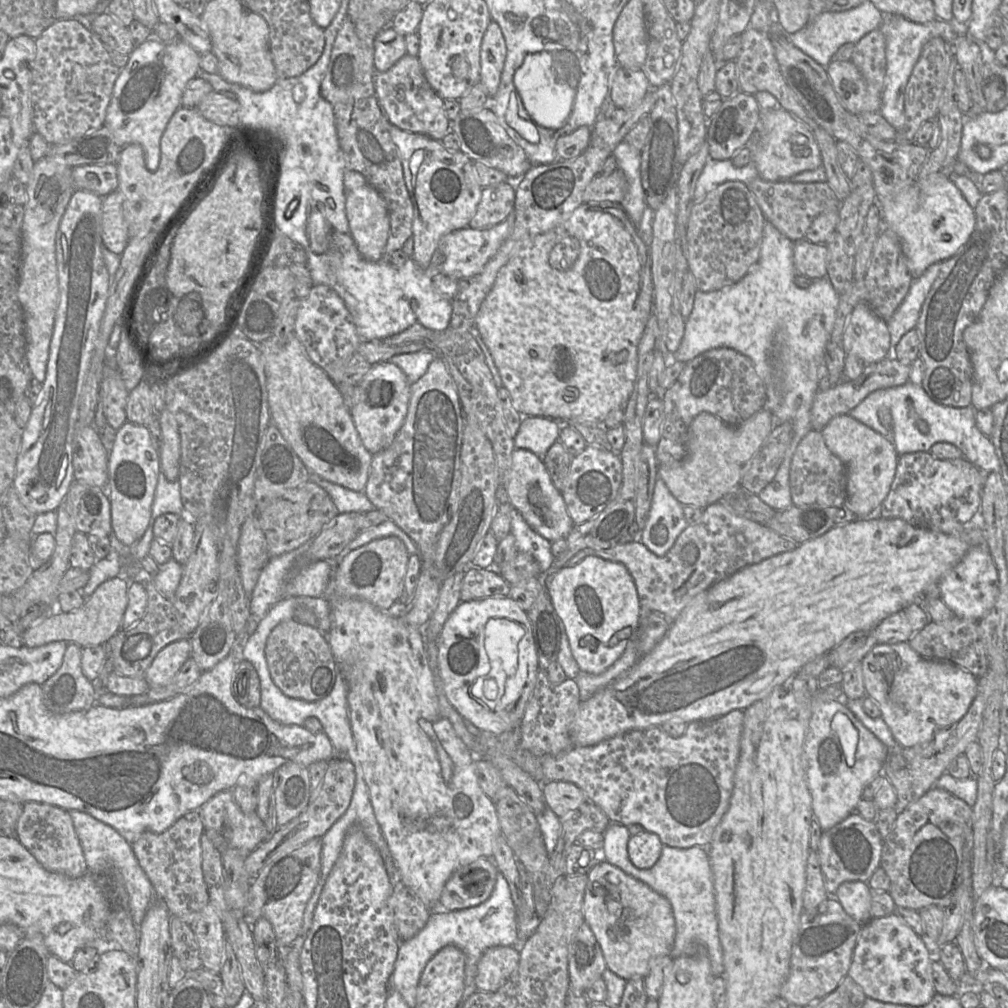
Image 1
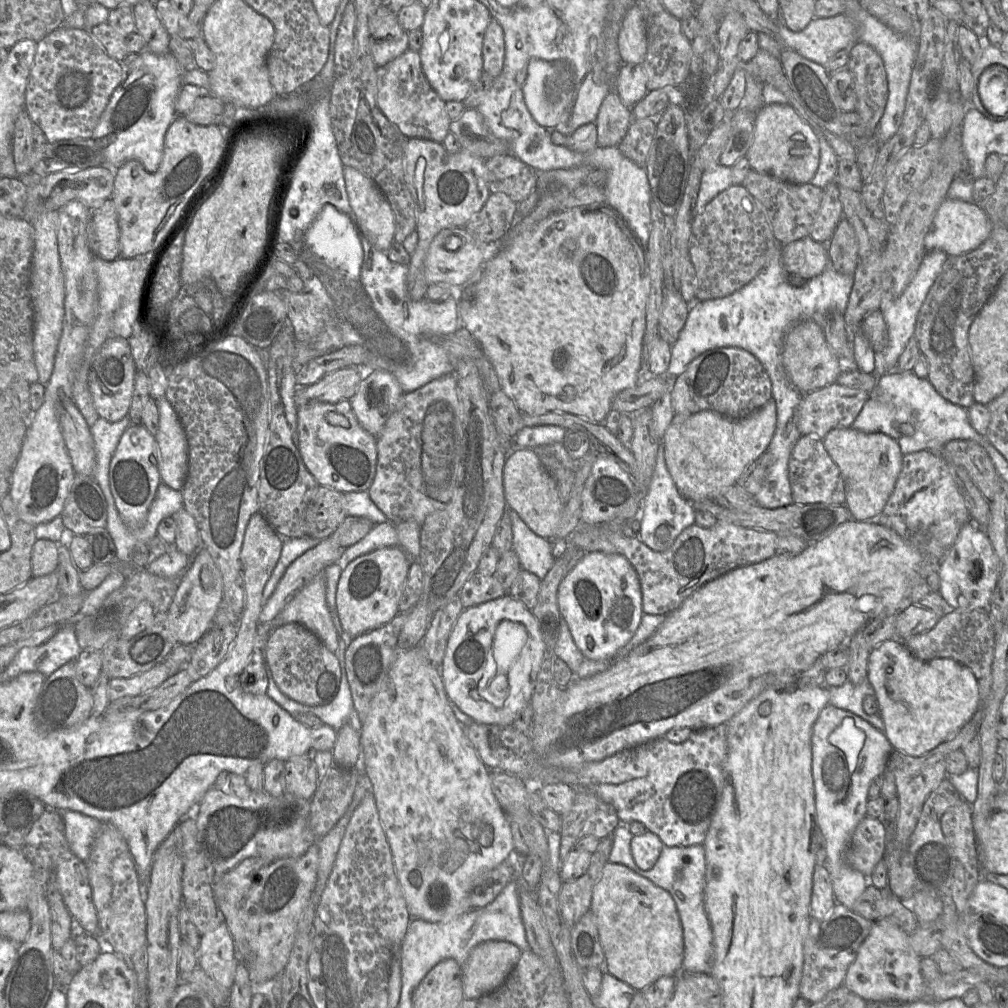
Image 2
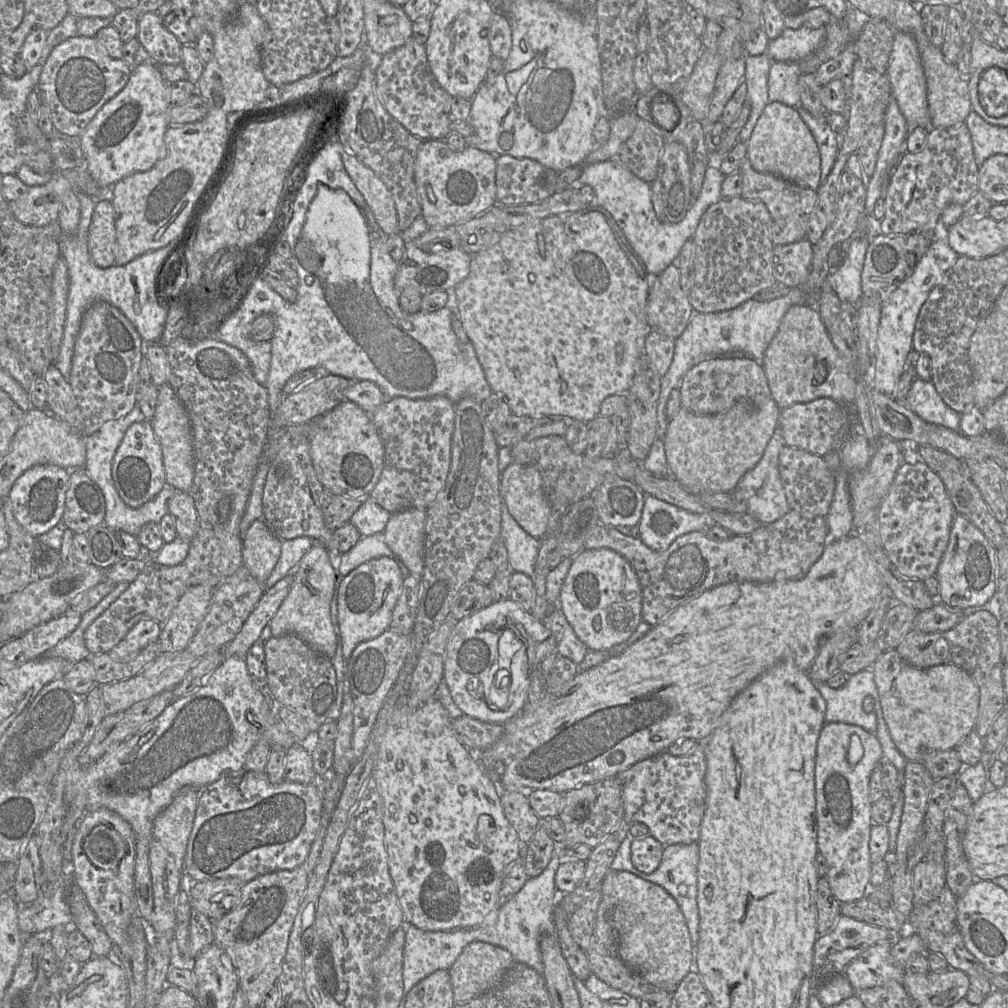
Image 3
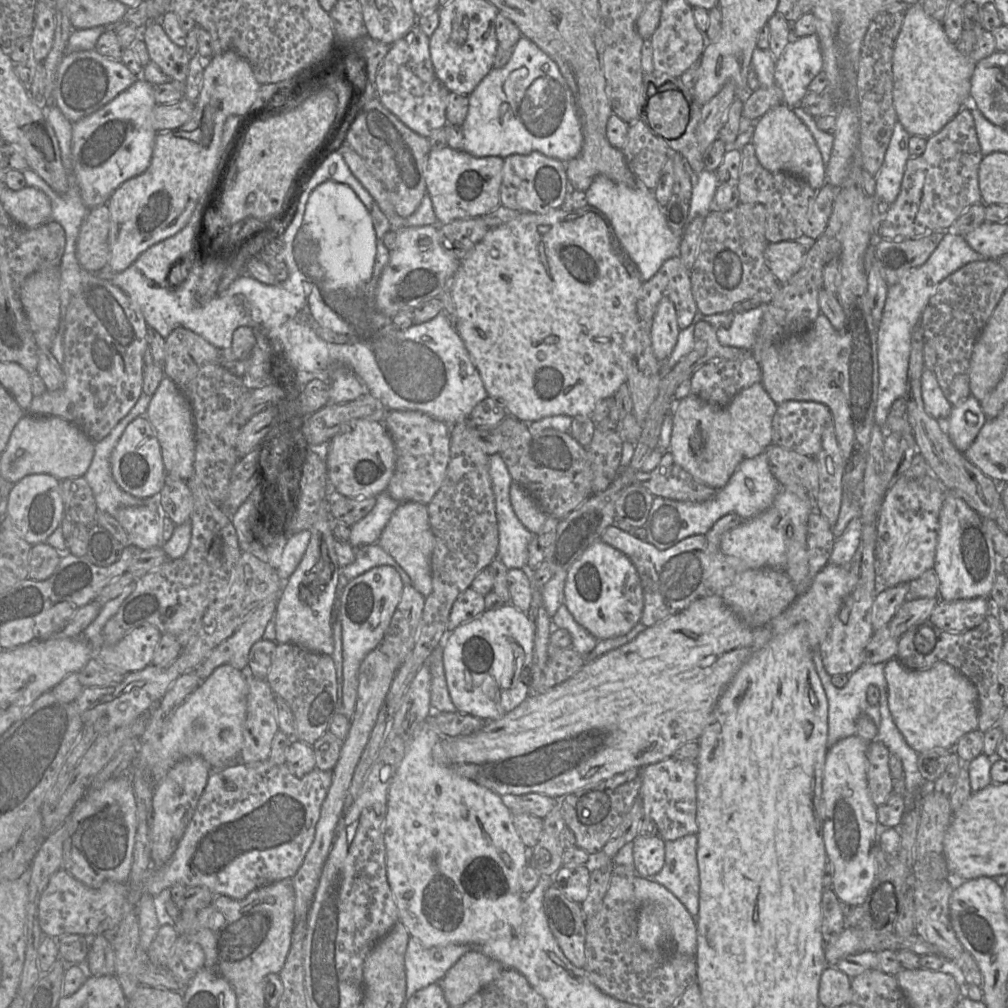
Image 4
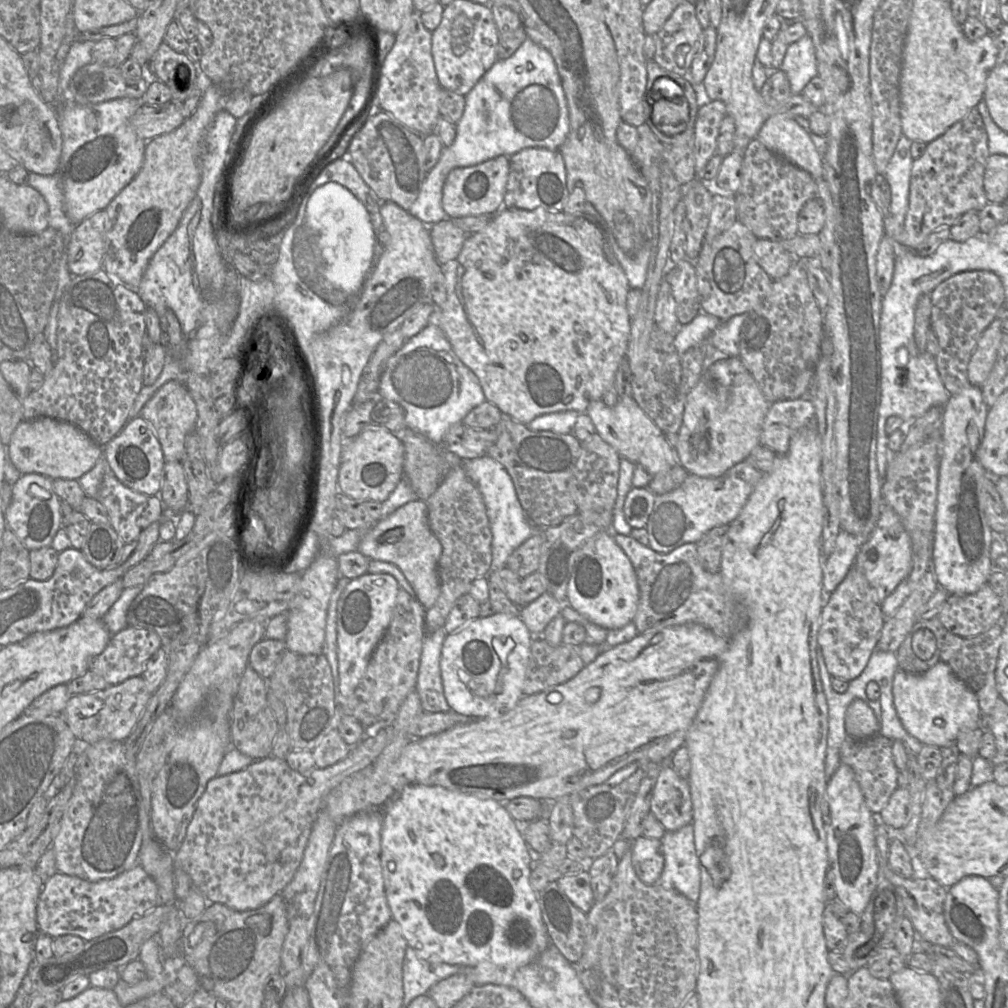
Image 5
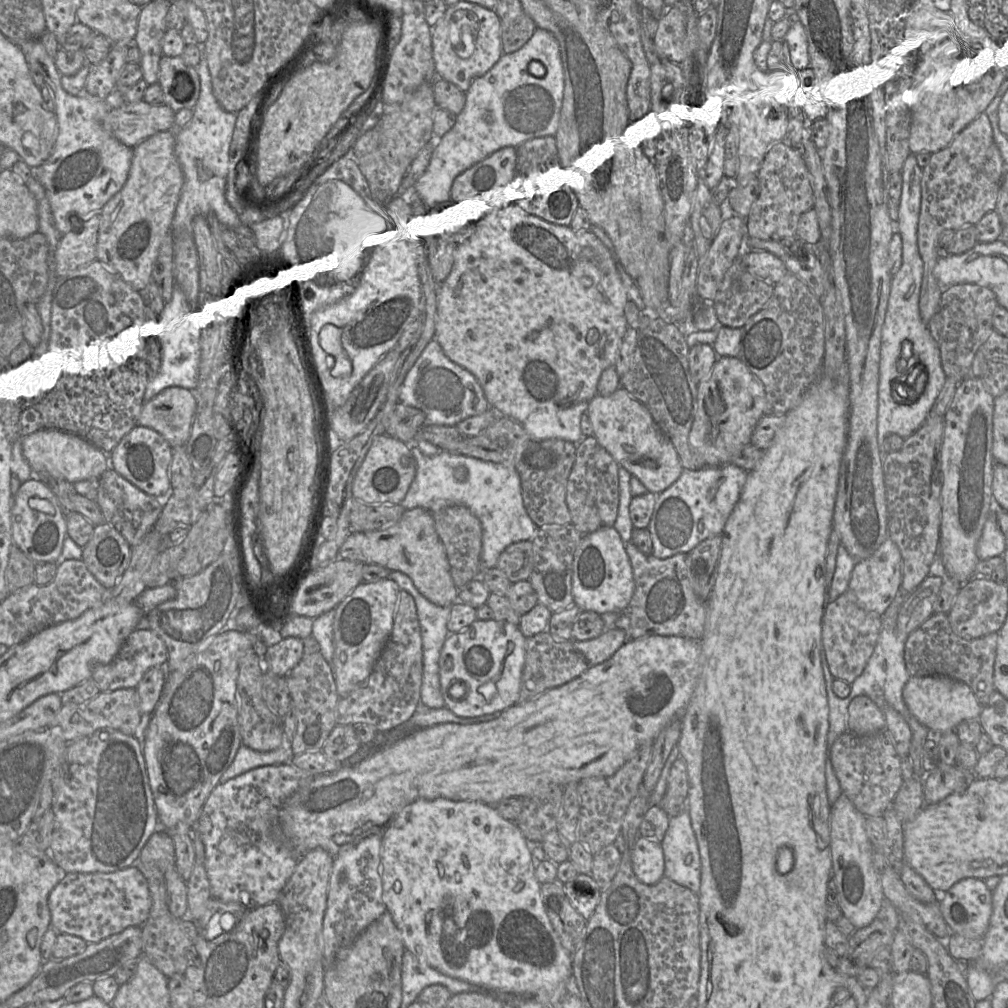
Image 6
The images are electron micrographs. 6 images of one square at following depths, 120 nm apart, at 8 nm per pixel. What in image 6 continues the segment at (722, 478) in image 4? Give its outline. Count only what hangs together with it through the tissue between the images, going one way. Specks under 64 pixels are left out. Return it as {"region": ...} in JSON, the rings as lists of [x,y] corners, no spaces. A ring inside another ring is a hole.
{"region":[[[718,356],[710,373],[697,386],[697,407],[688,435],[689,445],[705,459],[707,467],[729,464],[750,443],[766,406],[765,390],[736,356]]]}

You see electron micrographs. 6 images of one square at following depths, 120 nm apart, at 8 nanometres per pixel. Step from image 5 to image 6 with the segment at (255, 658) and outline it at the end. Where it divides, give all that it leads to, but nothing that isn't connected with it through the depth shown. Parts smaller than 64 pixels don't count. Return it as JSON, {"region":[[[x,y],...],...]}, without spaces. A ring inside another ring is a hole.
{"region":[[[289,637],[268,646],[262,661],[266,672],[285,677],[299,663],[303,654],[303,640]]]}

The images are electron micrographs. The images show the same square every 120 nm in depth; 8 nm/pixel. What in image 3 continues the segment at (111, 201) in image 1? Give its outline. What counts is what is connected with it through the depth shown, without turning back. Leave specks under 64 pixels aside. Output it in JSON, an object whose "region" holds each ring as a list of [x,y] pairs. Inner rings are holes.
{"region":[[[96,199],[89,226],[88,249],[93,262],[100,268],[115,264],[116,226],[113,203]]]}

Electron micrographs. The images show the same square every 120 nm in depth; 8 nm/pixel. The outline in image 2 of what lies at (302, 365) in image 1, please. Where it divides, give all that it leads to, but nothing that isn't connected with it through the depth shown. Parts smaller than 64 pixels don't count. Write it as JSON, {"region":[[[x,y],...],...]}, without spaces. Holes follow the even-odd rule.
{"region":[[[349,400],[299,407],[297,431],[300,455],[320,486],[342,493],[368,491],[376,473],[377,438],[360,425]]]}

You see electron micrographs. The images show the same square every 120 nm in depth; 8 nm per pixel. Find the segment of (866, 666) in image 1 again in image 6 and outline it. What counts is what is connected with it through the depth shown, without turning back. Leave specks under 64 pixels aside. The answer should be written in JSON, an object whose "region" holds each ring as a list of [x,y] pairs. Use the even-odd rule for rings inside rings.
{"region":[[[939,675],[911,676],[903,688],[902,696],[910,713],[933,735],[955,730],[964,720],[978,719],[983,707],[968,685]]]}

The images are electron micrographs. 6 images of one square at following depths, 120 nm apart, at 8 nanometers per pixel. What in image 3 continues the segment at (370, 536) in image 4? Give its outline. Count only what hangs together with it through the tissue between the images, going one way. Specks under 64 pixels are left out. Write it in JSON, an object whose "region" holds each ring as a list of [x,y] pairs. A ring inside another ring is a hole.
{"region":[[[367,496],[349,521],[364,537],[382,533],[390,516],[391,513],[383,509],[373,498]]]}

